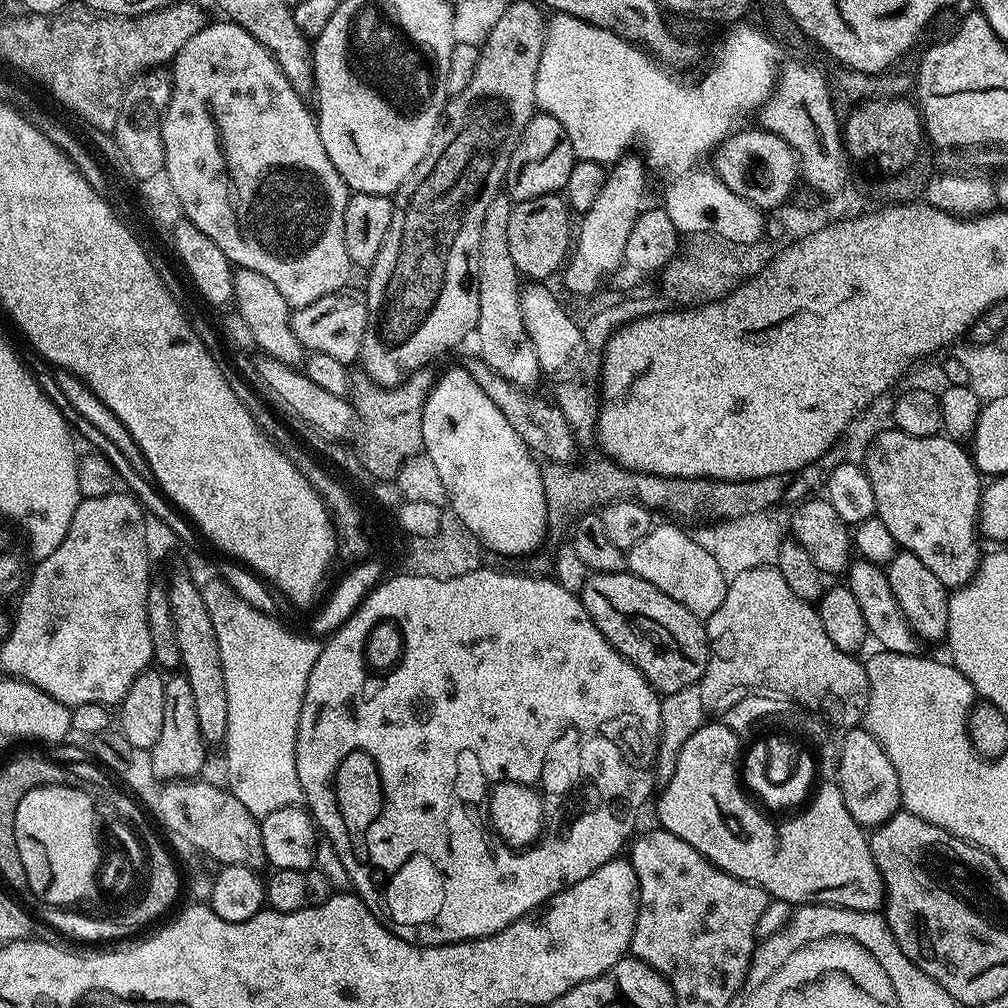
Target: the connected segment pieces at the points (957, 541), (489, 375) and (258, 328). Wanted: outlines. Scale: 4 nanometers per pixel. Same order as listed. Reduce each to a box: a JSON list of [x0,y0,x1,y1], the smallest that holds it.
[[866,430,982,590],[466,358,577,466],[232,268,306,366]]

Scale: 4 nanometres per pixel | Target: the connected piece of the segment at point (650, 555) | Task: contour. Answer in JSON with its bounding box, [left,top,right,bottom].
[626,523,729,618]

